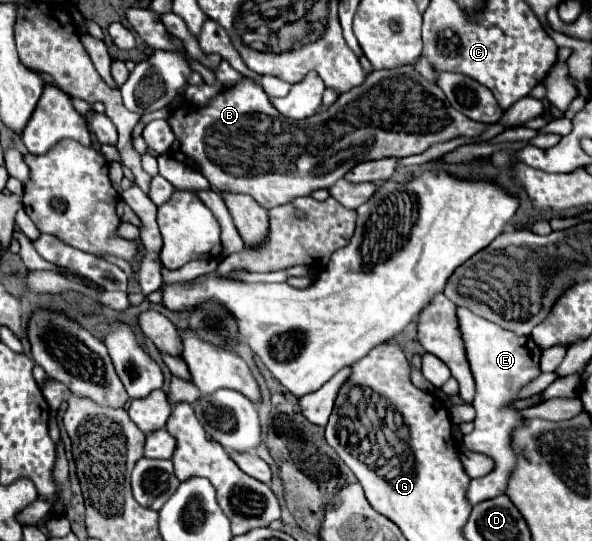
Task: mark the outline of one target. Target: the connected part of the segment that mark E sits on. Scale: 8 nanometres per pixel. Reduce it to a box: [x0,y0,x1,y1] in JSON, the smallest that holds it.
[457,308,541,504]

